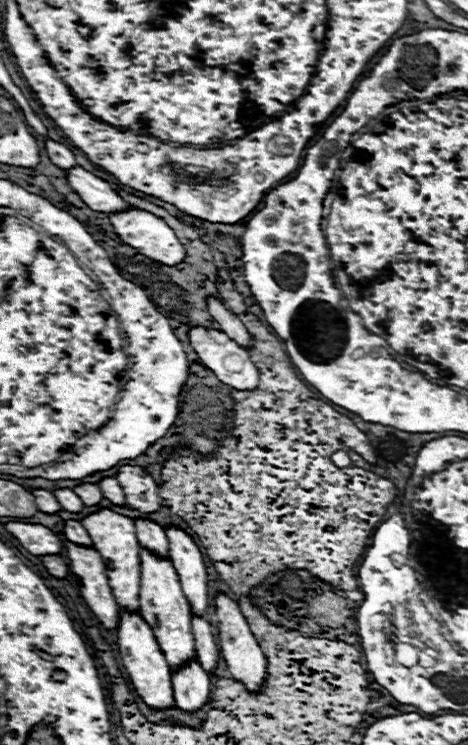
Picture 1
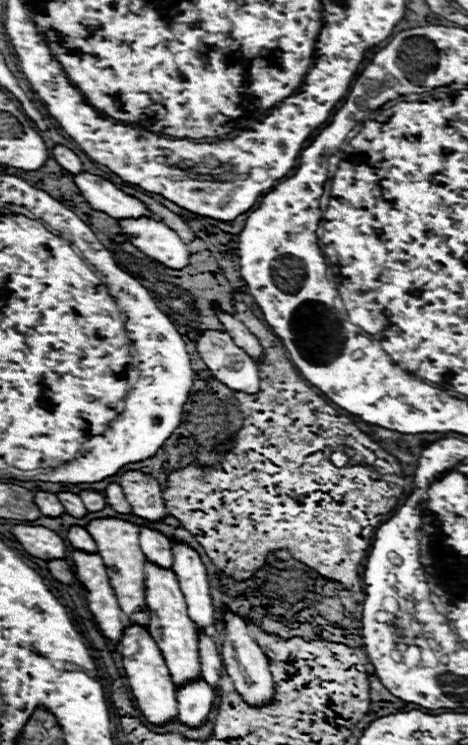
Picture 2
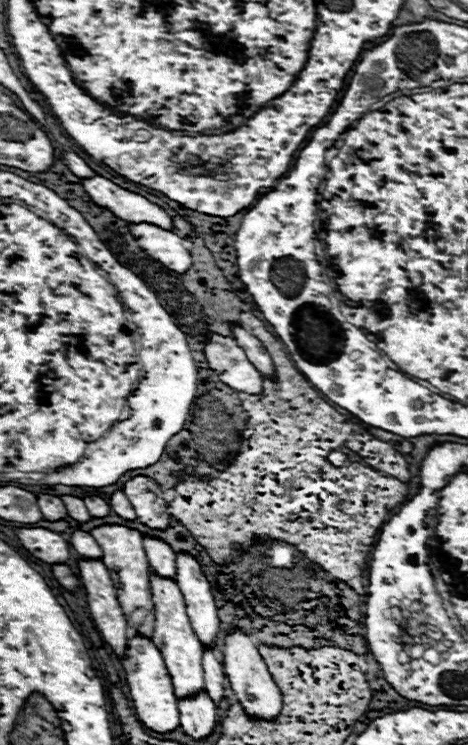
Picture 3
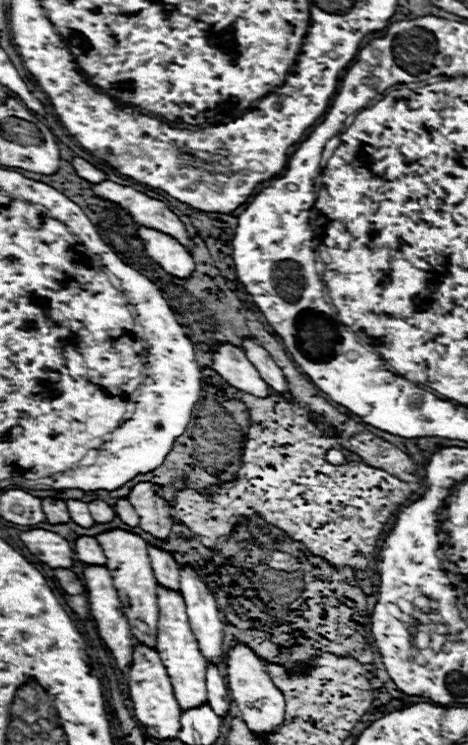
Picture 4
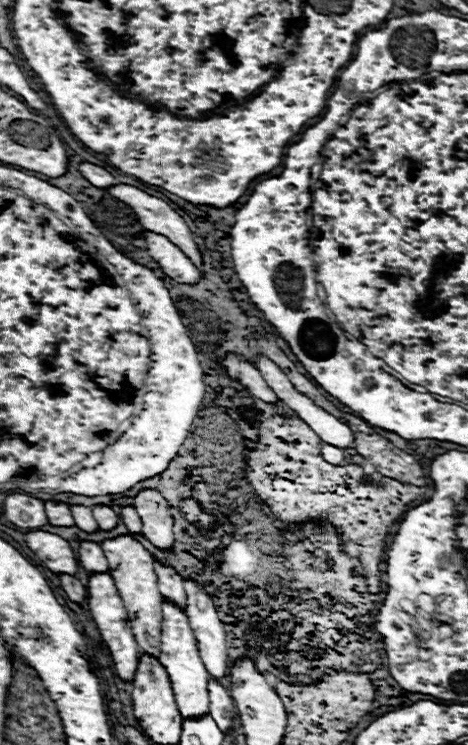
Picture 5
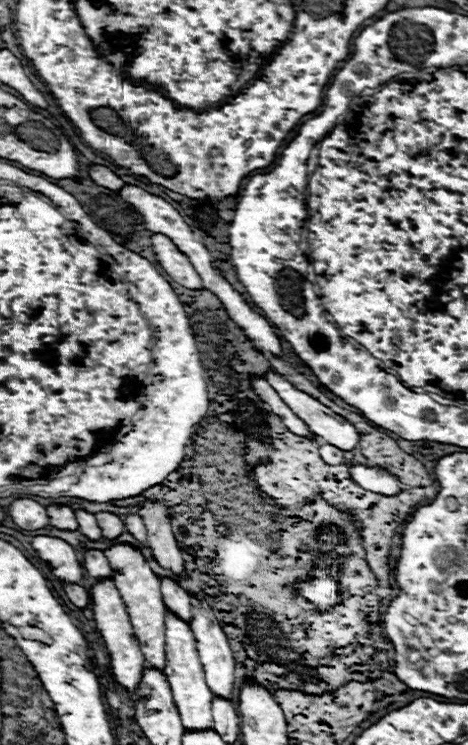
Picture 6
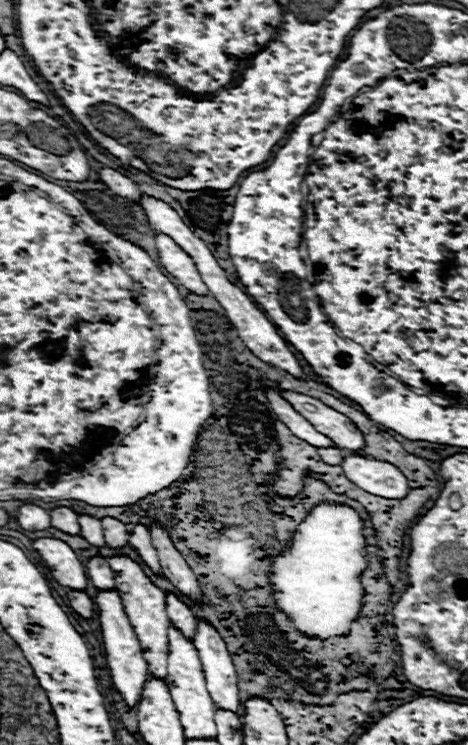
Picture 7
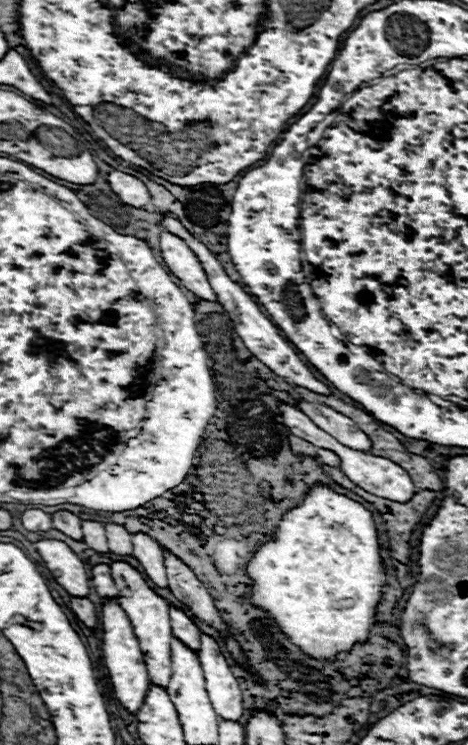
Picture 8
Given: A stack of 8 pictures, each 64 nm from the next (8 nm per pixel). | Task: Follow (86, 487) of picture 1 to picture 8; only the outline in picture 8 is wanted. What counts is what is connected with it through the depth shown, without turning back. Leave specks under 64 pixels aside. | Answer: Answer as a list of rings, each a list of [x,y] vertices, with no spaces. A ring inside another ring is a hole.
[[[108,522],[104,528],[106,528],[106,538],[108,538],[110,552],[132,554],[132,534],[124,526]]]

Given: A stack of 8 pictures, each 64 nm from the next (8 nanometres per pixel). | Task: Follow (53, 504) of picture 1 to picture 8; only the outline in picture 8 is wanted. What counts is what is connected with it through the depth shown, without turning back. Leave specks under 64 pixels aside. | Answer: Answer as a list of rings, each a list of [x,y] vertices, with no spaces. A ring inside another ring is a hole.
[[[58,510],[52,514],[52,522],[54,522],[54,528],[64,532],[66,536],[74,538],[74,540],[80,540],[82,538],[82,528],[80,528],[80,518],[68,510]]]

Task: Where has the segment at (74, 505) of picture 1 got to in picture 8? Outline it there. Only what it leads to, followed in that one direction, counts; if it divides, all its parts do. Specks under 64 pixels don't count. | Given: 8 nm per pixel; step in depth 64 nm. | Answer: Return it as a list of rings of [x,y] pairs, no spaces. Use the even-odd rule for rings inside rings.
[[[82,520],[82,532],[84,532],[84,542],[92,550],[96,550],[96,552],[108,552],[104,524],[92,522],[92,520]]]

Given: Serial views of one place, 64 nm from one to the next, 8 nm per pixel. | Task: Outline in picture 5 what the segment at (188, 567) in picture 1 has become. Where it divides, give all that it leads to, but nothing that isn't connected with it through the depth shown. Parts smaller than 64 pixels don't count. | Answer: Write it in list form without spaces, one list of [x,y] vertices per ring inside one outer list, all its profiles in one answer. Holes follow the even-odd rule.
[[[184,580],[184,590],[186,590],[186,614],[190,620],[190,628],[198,640],[198,650],[202,662],[206,662],[206,670],[210,676],[222,680],[228,676],[228,666],[232,664],[226,652],[226,632],[224,632],[224,622],[218,618],[216,606],[212,602],[212,596],[194,580]]]

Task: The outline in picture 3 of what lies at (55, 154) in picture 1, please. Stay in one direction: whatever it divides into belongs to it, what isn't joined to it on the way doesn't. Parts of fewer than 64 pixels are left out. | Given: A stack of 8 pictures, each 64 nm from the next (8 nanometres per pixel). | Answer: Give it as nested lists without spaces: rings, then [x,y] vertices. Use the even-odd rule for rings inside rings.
[[[62,152],[62,162],[72,170],[72,174],[74,176],[78,176],[78,178],[90,178],[90,176],[94,176],[94,172],[90,170],[90,166],[78,156],[78,154],[74,154],[74,152]]]

